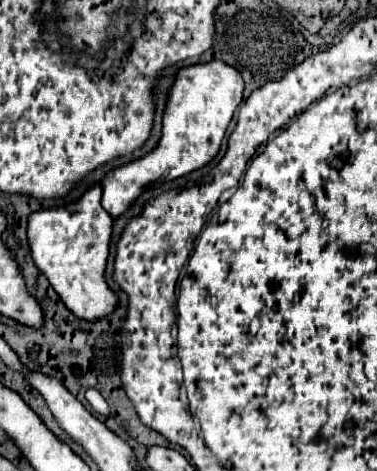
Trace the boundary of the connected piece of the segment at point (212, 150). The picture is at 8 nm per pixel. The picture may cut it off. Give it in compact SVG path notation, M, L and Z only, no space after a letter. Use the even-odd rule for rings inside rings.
M209 61L183 67L171 87L167 109L163 115L163 137L159 147L139 161L127 163L111 171L103 179L103 207L117 219L121 217L145 187L167 173L167 179L183 177L191 171L205 167L221 149L225 131L233 119L237 105L243 101L243 77L223 61Z

